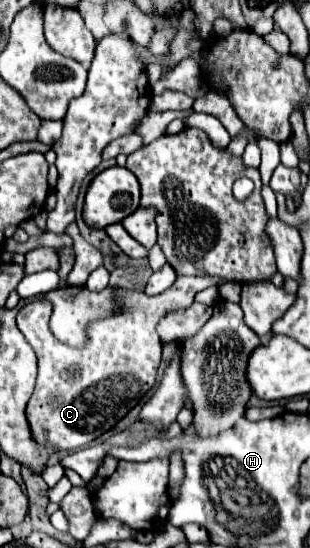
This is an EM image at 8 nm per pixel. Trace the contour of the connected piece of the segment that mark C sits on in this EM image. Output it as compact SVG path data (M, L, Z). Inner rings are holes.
M178 276L176 282L158 296L126 290L124 298L130 308L110 320L96 322L88 348L82 350L72 350L52 336L48 328L52 305L46 298L28 302L16 320L20 332L38 356L36 388L26 406L32 440L48 444L58 452L78 450L114 428L156 382L162 354L162 342L156 332L160 316L168 310L190 306L196 292L218 284L218 276Z

